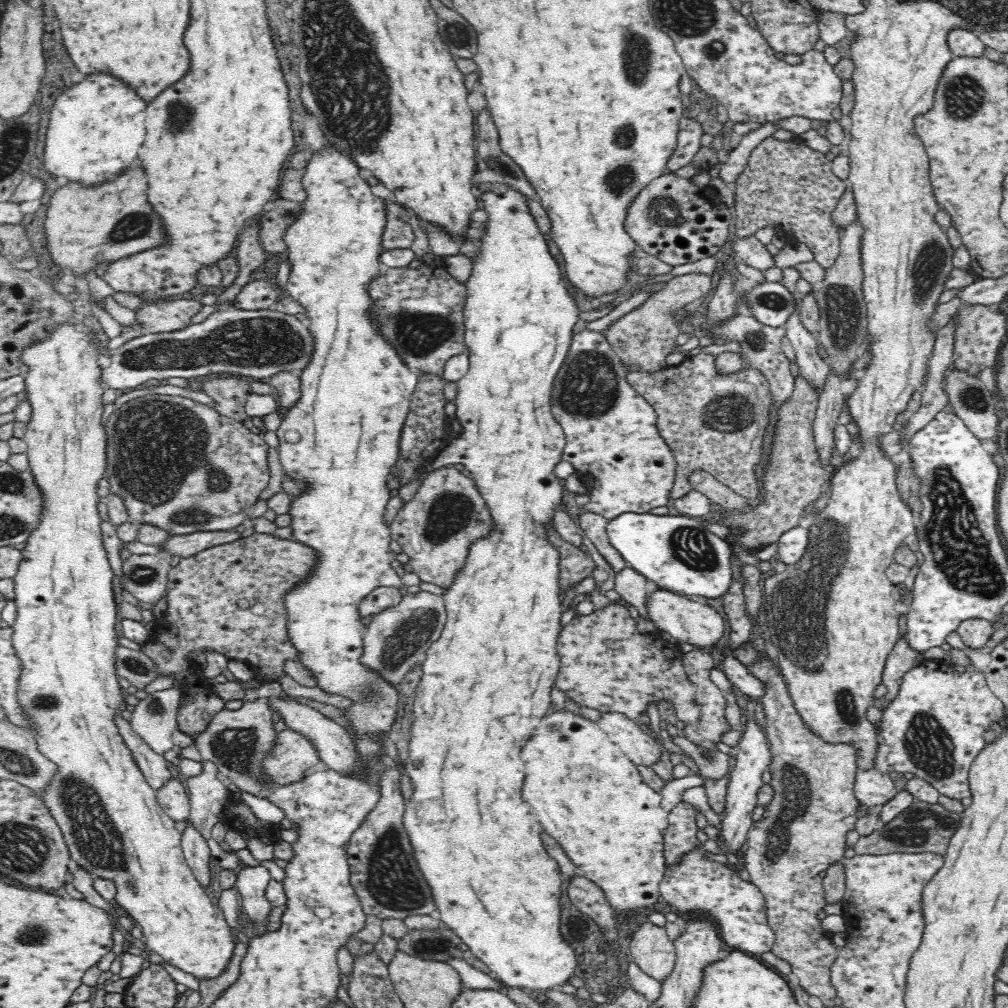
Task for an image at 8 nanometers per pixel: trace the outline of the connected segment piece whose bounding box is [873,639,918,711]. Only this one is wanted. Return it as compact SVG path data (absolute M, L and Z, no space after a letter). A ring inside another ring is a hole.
M907 639L897 640L894 648L886 658L886 664L882 672L882 683L888 688L888 693L880 700L873 702L881 711L897 696L900 688L900 680L912 666L916 666L916 651L908 647Z

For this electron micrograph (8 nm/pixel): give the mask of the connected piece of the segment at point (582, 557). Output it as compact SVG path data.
M554 527L547 532L547 535L560 553L560 591L563 597L564 592L572 585L590 577L596 564L580 547L566 542Z

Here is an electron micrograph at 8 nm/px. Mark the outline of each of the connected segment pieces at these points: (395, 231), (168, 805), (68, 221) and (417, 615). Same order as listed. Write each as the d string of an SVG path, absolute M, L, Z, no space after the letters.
M387 203L388 222L382 235L384 251L406 248L410 249L414 242L414 232L409 224L409 209L400 203Z
M170 779L157 790L157 801L162 810L175 822L187 820L191 809L186 788L176 779Z
M134 164L114 178L100 184L82 184L81 182L62 181L61 186L55 190L50 200L50 206L44 214L46 218L46 240L52 260L60 268L70 268L74 274L87 274L94 272L96 264L100 262L114 262L127 256L138 254L166 244L166 231L160 216L147 196L148 174L142 166Z
M427 589L416 594L406 592L400 603L372 618L363 635L363 653L360 660L368 668L379 672L391 684L398 684L412 666L424 662L428 648L441 636L447 620L446 614L442 595L430 594Z

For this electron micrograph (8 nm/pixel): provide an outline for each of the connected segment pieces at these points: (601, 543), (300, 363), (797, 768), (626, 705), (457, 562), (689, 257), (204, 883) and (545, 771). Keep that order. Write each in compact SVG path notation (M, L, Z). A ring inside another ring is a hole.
M580 510L578 518L584 536L588 537L588 540L596 546L596 550L612 565L614 571L620 573L620 570L625 568L627 564L616 548L612 546L607 535L609 520L589 510Z
M234 306L218 308L200 323L190 323L186 328L174 332L146 333L129 340L118 350L112 352L112 365L103 369L102 380L107 388L133 390L144 382L158 382L167 378L196 378L211 372L242 374L254 380L266 380L280 372L289 370L300 376L300 370L308 365L312 355L312 335L304 321L294 315L275 310L240 310Z
M750 640L746 643L742 643L736 649L733 649L733 655L740 660L742 664L745 664L748 667L748 670L756 675L756 678L759 678L762 682L765 682L766 685L766 696L762 698L763 709L765 710L765 719L766 719L766 728L765 728L765 735L768 741L768 747L770 747L770 752L772 755L772 762L770 762L768 768L771 772L771 781L770 786L772 787L772 800L768 802L767 806L765 807L765 811L762 814L762 817L753 822L752 828L747 835L747 841L745 842L744 846L744 858L745 858L745 866L746 870L746 877L750 879L750 882L754 883L758 890L760 890L760 895L764 897L764 915L766 915L766 923L768 926L774 931L775 940L773 941L773 947L771 948L771 952L776 954L778 958L782 958L782 960L787 960L791 963L792 971L796 976L798 976L799 986L802 986L808 992L808 994L814 994L814 996L818 996L820 1000L823 1002L823 1006L836 1006L836 1004L841 1004L841 998L837 995L836 988L831 981L831 966L834 964L834 960L836 960L836 956L838 956L839 947L834 945L830 942L831 934L828 931L822 929L820 925L820 920L816 919L816 914L822 908L824 908L825 902L823 897L823 888L822 882L823 878L820 877L820 872L823 870L828 870L832 865L840 862L842 858L844 858L844 851L846 850L846 834L848 830L854 830L856 820L856 810L858 810L858 802L859 800L856 798L855 792L853 791L853 786L855 783L855 778L857 775L857 755L855 754L855 748L852 744L848 744L847 742L826 742L824 739L820 738L815 732L812 732L808 728L808 725L803 721L803 718L800 716L800 713L795 709L795 704L790 697L789 691L787 690L787 683L782 675L780 675L776 671L776 666L771 659L767 661L760 661L758 657L758 652L752 648L750 645Z
M608 604L586 616L576 614L569 624L562 627L557 652L561 665L555 686L581 706L594 708L601 713L620 713L636 721L641 714L647 712L650 703L668 700L678 720L685 724L699 725L701 704L696 703L696 686L685 671L682 653L666 647L656 633L639 632L636 620L624 605Z
M454 467L433 469L417 485L416 494L412 500L408 500L397 512L394 520L389 523L392 540L398 542L402 547L402 554L408 558L407 564L412 567L413 572L420 577L425 584L434 584L443 589L452 585L456 574L464 567L468 557L468 546L474 540L488 534L492 517L486 509L486 503L482 495L476 491L472 477L469 478L460 473Z
M670 174L655 178L628 204L624 230L636 241L637 248L670 266L690 264L716 254L728 240L733 210L710 186L696 187L688 179Z
M188 825L182 836L183 855L188 863L196 881L210 895L210 849L207 841L197 832L192 825Z
M561 708L554 710L550 709L550 714L546 714L540 724L534 730L534 736L530 740L524 742L522 746L522 760L526 760L526 778L522 784L522 798L532 806L532 810L536 810L534 814L538 816L538 820L542 822L544 830L552 836L556 842L560 842L566 850L566 854L574 860L574 864L578 866L578 870L588 876L588 880L596 883L606 895L609 903L618 911L638 910L638 908L650 908L652 904L656 904L660 891L658 890L660 876L664 872L664 855L663 855L663 837L666 829L669 826L667 821L668 813L662 808L661 793L654 791L640 775L640 771L636 765L622 752L620 746L612 742L608 735L599 727L599 724L582 715L572 713L571 711Z

